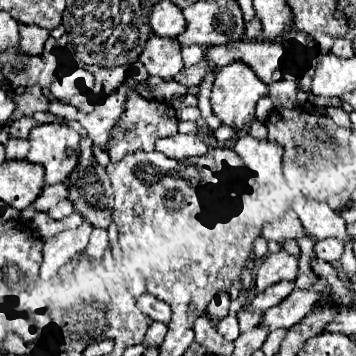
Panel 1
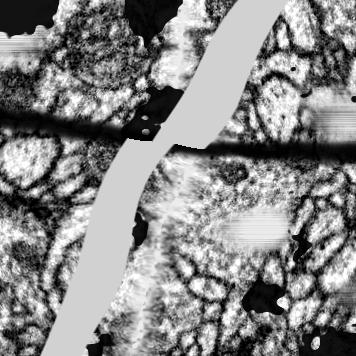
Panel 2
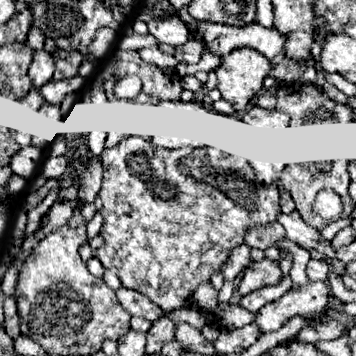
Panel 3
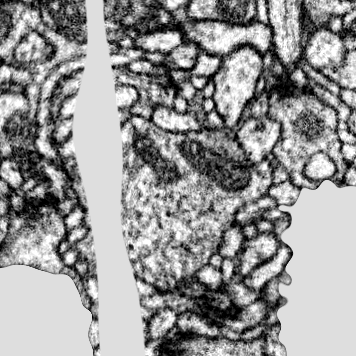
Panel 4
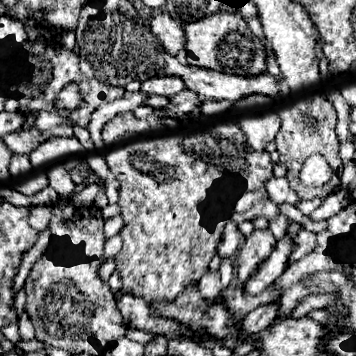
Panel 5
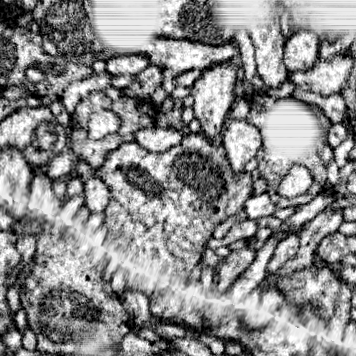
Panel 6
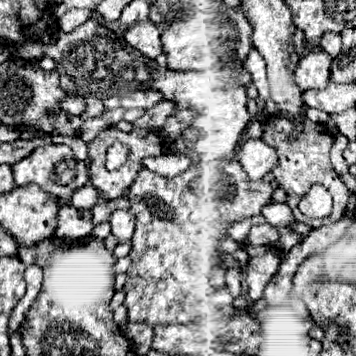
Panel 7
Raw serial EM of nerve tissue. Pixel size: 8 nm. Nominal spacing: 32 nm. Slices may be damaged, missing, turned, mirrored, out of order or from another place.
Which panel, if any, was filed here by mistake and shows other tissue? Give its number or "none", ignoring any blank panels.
none

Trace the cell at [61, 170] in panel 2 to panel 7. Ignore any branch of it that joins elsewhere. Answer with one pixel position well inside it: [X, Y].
[70, 226]

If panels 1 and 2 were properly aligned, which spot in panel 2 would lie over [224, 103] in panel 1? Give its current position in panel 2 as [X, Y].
[271, 114]

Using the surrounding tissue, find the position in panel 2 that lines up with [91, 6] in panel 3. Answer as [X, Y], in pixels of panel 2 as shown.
[48, 73]

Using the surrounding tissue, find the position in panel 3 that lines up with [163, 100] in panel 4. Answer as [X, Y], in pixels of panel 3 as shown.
[167, 92]

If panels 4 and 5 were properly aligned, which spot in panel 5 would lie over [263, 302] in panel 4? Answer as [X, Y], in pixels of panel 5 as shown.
[263, 308]

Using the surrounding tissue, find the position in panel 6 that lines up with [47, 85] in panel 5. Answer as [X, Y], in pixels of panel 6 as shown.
[12, 62]

